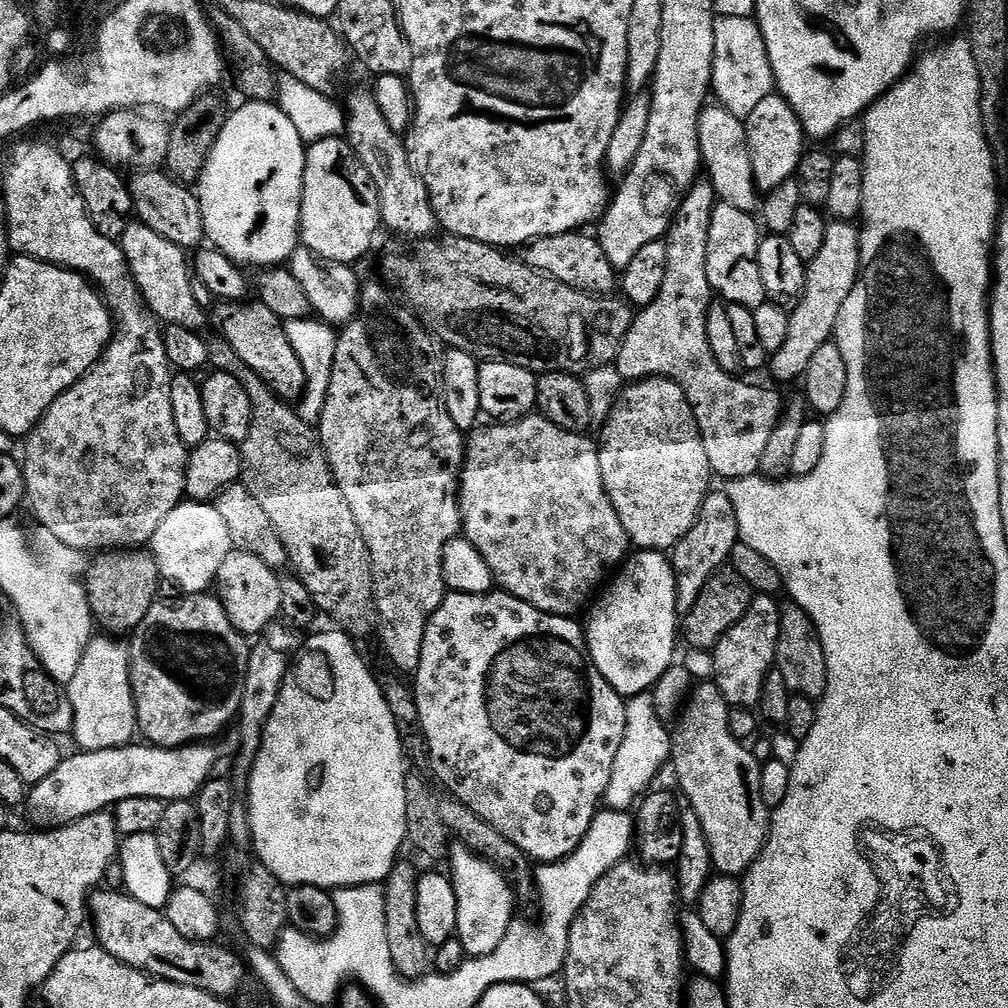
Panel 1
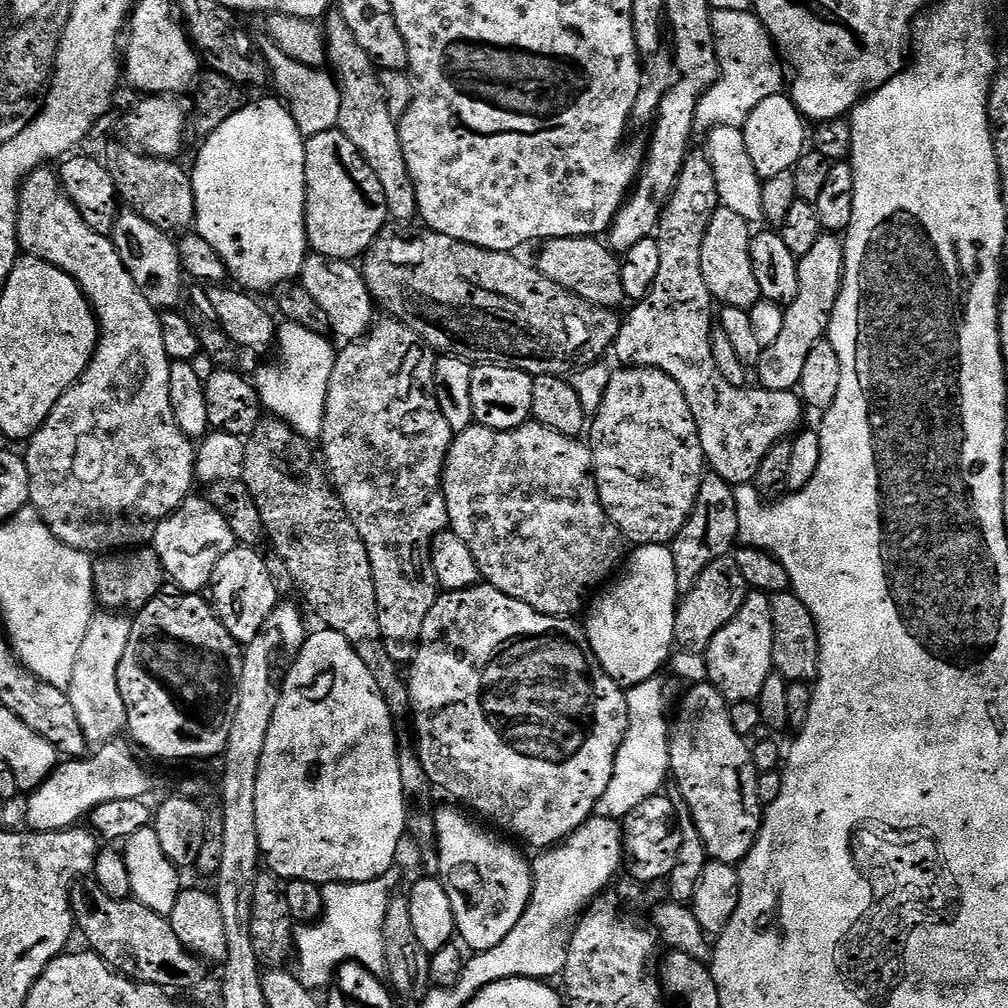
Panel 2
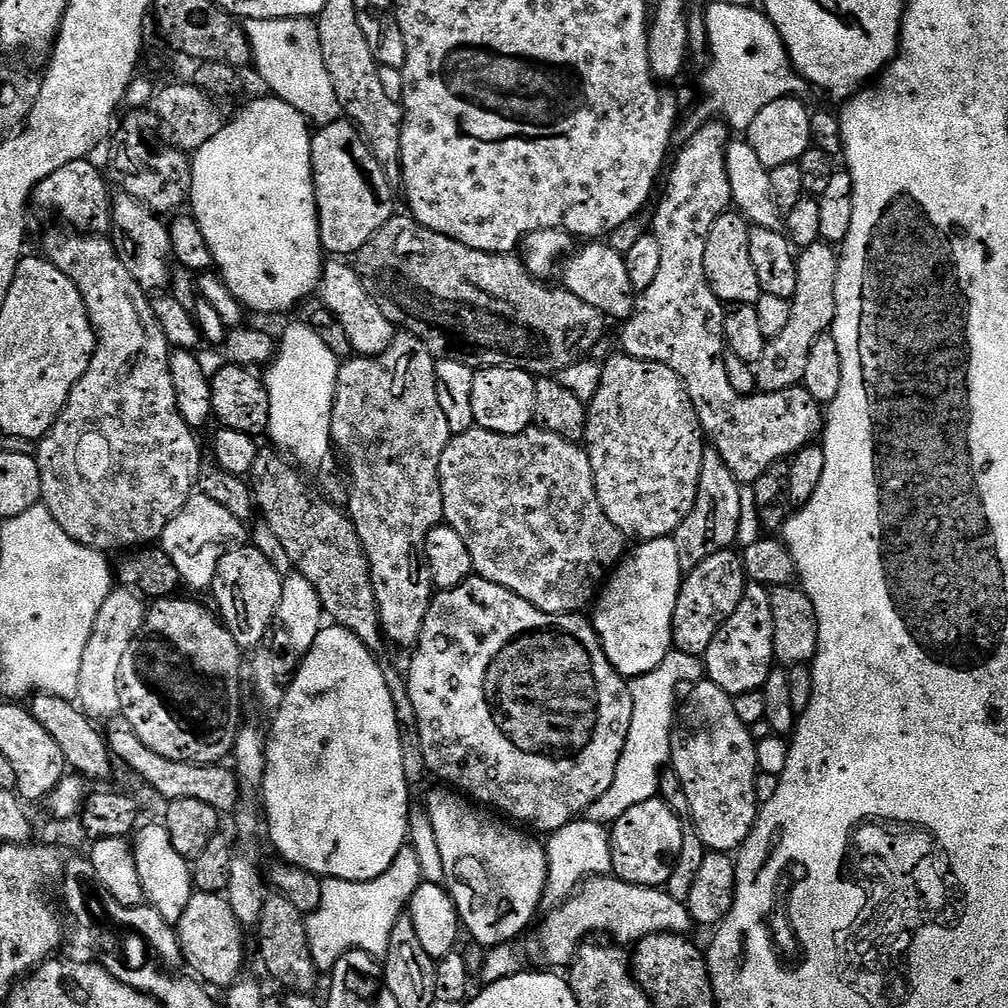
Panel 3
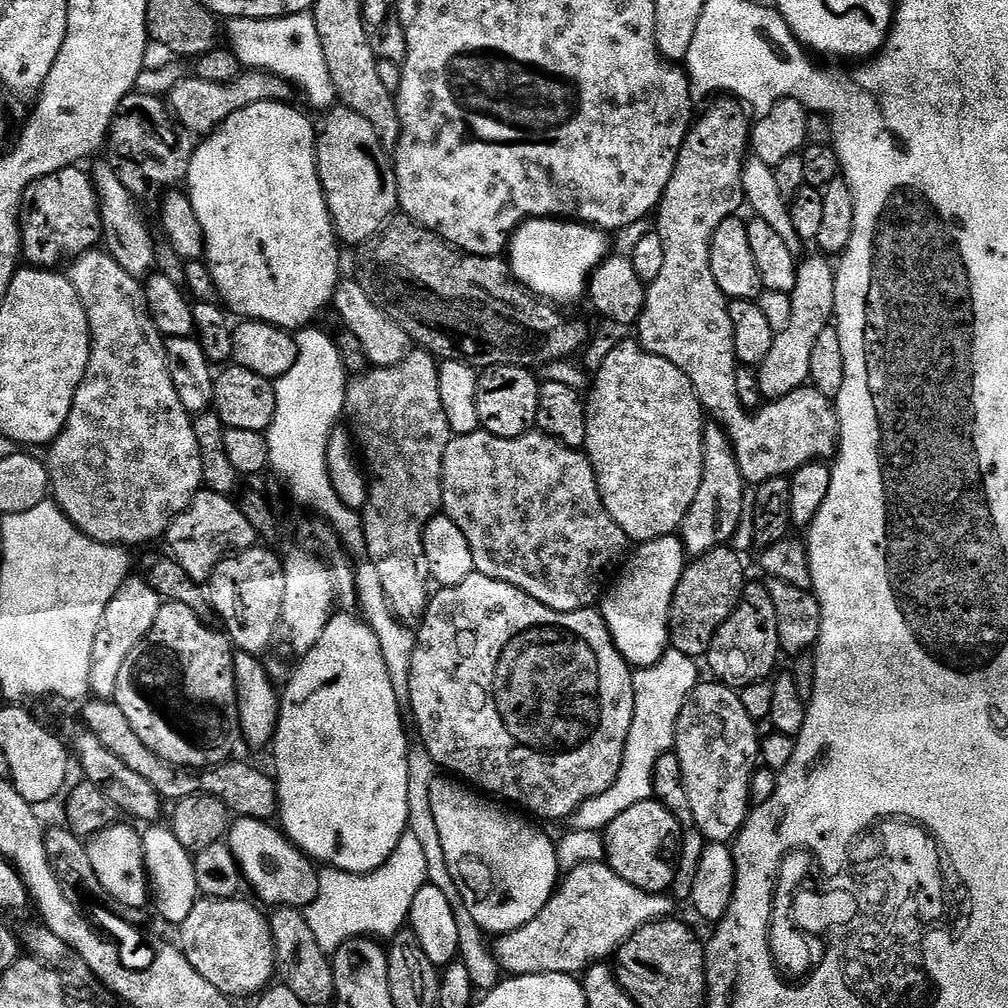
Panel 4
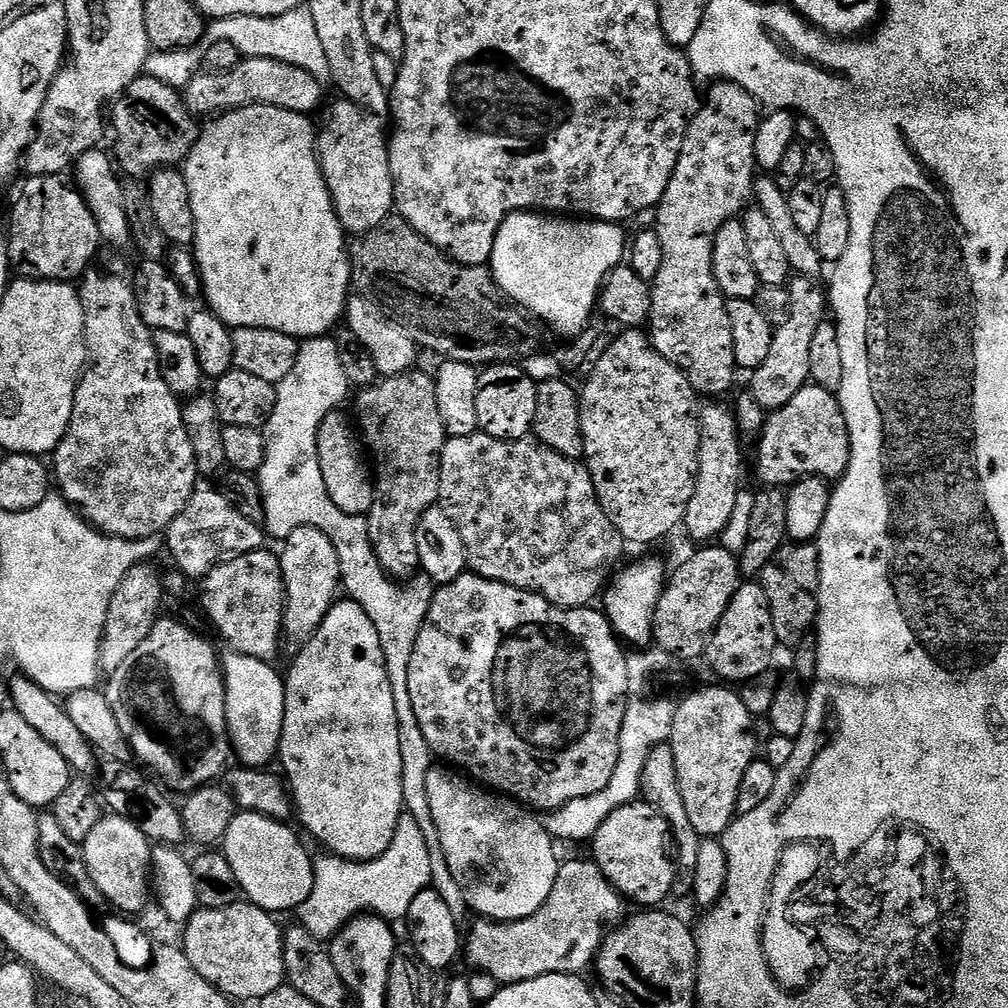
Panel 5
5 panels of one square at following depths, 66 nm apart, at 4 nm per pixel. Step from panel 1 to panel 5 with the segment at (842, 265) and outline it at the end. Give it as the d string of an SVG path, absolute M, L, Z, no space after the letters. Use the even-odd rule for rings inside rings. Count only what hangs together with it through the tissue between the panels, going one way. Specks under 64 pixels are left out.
M796 276L787 285L790 294L790 319L782 327L775 329L774 342L770 342L770 354L762 366L758 366L751 373L752 384L750 391L754 398L766 410L775 410L786 406L798 390L802 390L810 383L810 345L818 326L826 322L824 315L830 312L830 296L816 285L817 281L811 276Z

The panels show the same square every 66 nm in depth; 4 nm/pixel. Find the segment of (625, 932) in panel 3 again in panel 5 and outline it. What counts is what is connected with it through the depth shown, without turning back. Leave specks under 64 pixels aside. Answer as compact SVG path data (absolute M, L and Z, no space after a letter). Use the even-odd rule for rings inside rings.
M565 859L559 865L550 896L536 913L508 923L480 918L476 925L473 923L467 929L466 960L468 956L477 973L492 976L504 986L521 984L546 974L570 976L583 973L583 968L593 967L606 929L625 919L624 904L625 897L610 883L606 874L602 874L595 860Z

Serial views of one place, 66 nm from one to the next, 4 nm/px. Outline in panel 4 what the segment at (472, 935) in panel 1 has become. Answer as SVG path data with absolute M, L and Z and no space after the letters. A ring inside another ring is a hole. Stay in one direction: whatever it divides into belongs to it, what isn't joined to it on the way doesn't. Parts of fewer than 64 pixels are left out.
M437 776L434 782L431 783L430 806L433 807L434 819L437 821L438 834L441 835L442 848L445 851L451 877L454 878L455 885L458 886L459 893L462 894L462 900L466 903L467 910L474 917L474 922L477 922L487 935L497 936L520 929L526 922L530 922L531 918L536 917L546 902L549 901L560 880L560 867L555 841L551 841L540 829L536 828L538 826L535 823L532 823L533 825L528 824L524 819L504 810L503 805L493 802L485 795L448 776Z

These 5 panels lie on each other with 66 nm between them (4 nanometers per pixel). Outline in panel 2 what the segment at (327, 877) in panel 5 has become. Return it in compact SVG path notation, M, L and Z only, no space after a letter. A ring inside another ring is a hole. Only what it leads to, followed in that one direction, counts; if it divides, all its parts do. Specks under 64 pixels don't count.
M389 874L361 884L323 885L323 915L315 922L297 927L294 932L294 973L302 986L311 990L327 989L337 968L348 961L360 963L378 977L385 975L382 926L391 888L396 884L394 877Z

